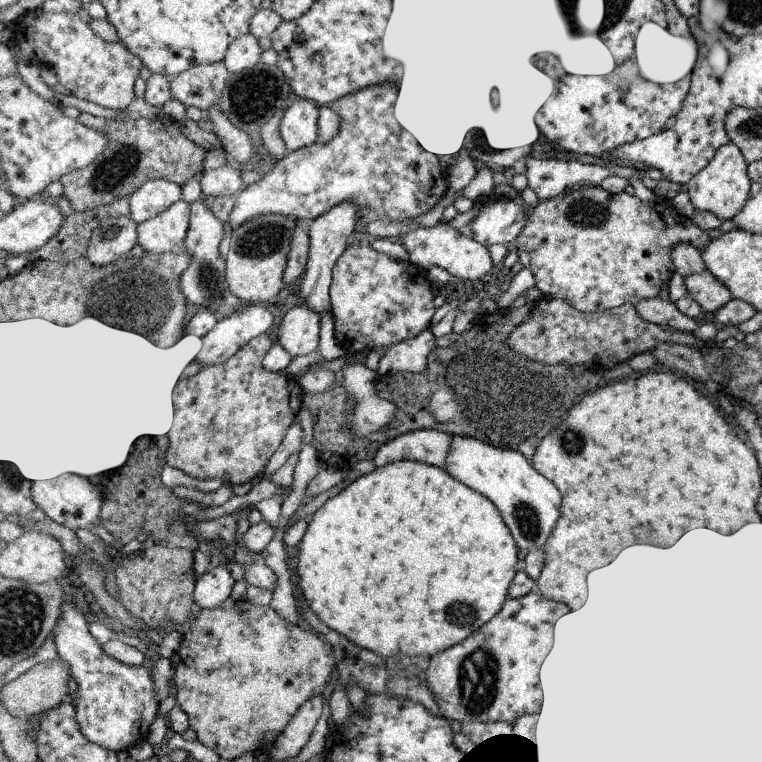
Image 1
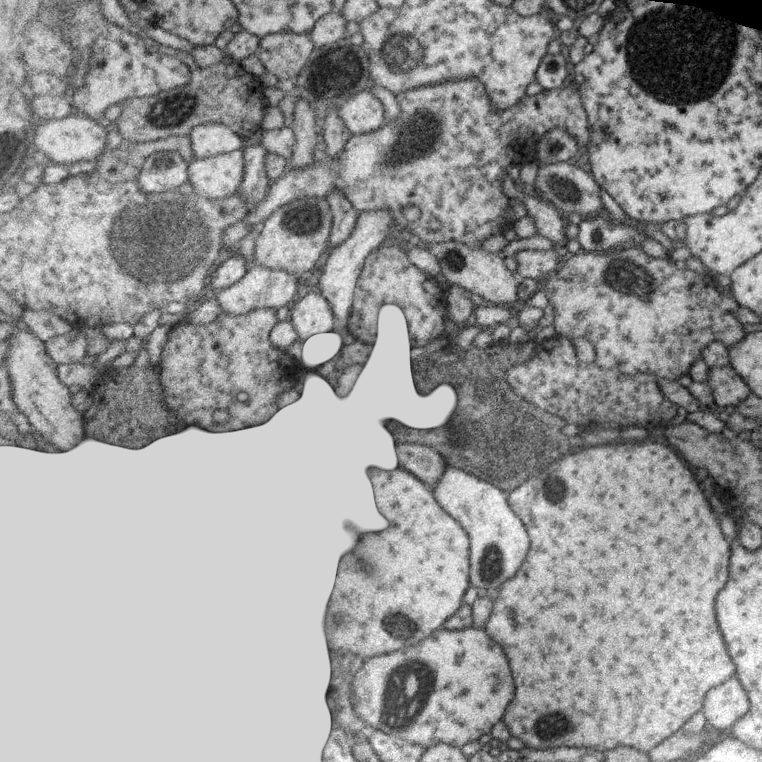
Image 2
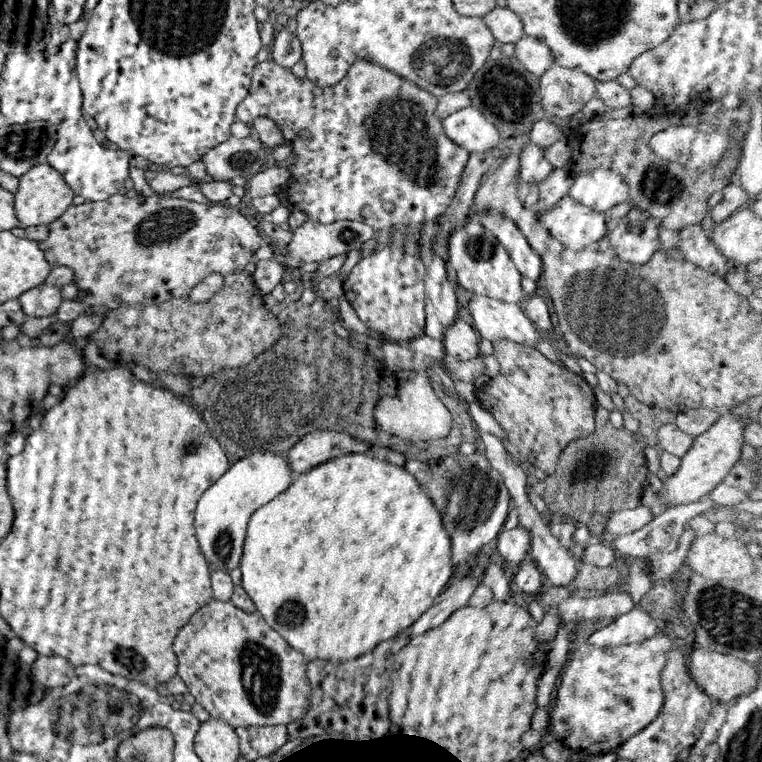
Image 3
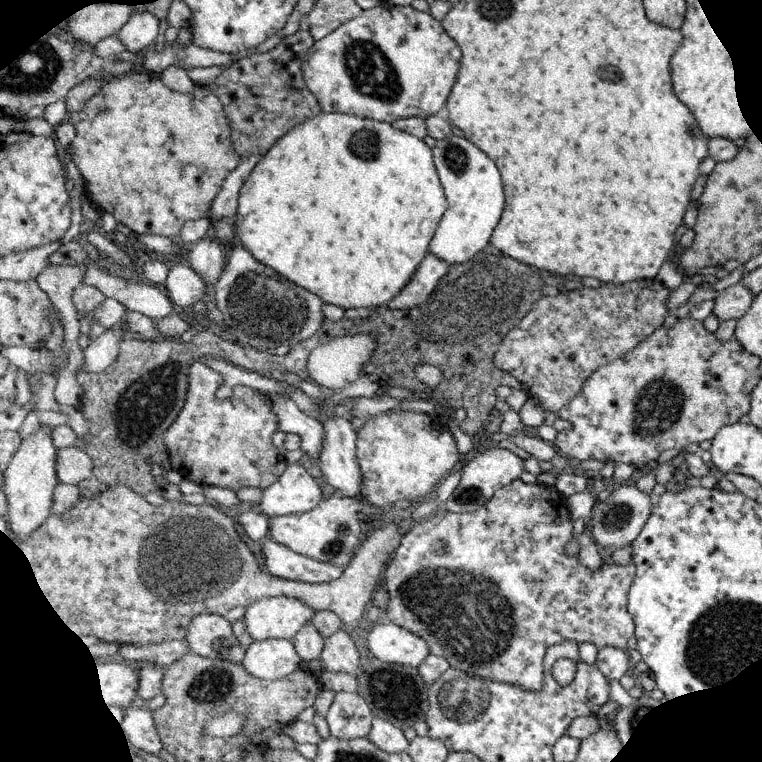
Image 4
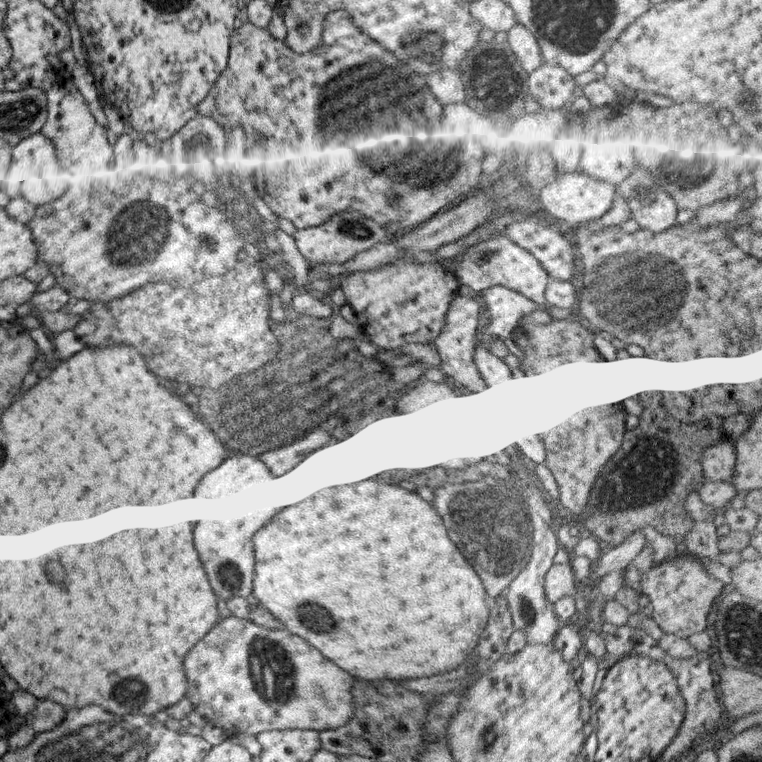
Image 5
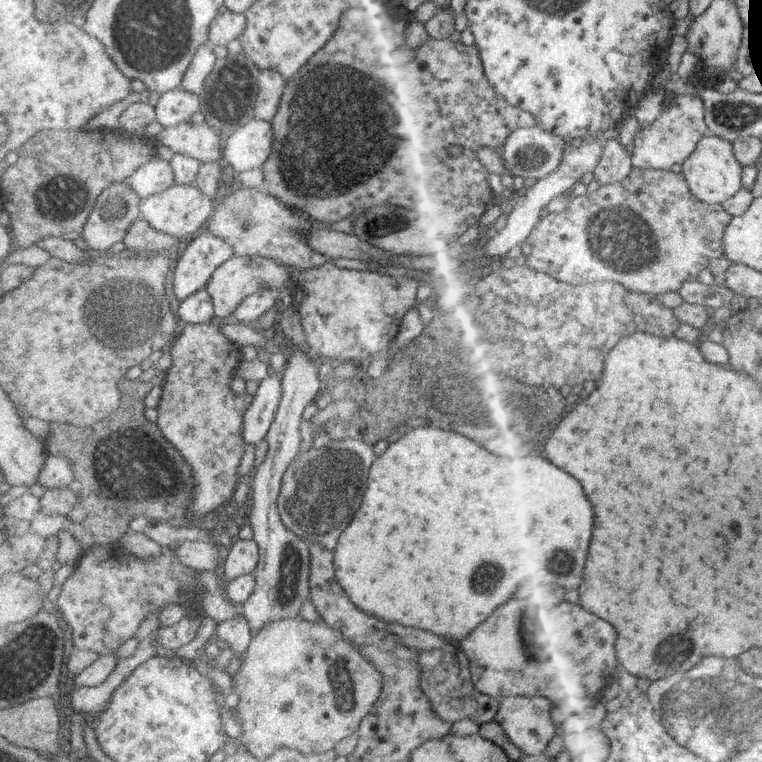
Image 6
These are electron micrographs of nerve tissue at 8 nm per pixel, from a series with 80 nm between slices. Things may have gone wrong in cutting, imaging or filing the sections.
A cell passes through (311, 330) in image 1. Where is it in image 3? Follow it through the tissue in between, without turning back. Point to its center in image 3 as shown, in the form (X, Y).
(462, 342)

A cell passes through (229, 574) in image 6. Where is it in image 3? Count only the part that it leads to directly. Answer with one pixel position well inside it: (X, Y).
(513, 543)

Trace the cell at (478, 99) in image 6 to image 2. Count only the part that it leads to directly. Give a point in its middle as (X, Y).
(448, 153)

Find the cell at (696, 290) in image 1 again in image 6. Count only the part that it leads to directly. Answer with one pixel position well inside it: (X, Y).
(744, 281)

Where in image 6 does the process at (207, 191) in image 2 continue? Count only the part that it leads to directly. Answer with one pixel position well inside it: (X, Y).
(181, 211)

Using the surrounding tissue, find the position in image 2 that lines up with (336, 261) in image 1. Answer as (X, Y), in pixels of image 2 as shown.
(369, 254)

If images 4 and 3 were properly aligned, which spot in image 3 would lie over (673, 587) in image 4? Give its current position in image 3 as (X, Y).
(207, 87)

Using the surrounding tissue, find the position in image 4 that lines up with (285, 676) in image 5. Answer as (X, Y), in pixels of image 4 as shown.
(367, 74)

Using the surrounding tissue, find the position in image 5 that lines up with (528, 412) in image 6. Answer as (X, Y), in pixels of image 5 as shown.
(238, 414)

